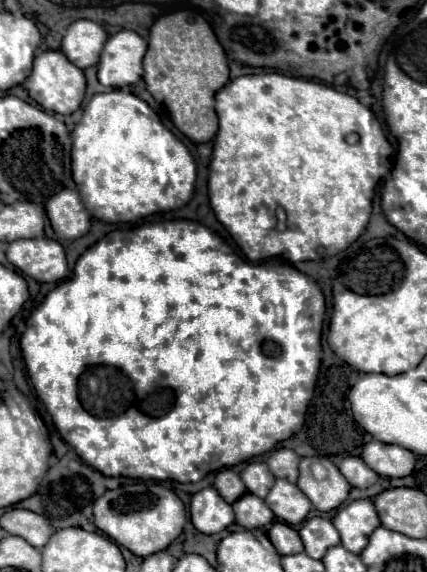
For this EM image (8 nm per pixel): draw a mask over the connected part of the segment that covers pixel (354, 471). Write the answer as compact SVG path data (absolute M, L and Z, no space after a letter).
M357 456L343 458L339 464L339 470L347 478L347 482L355 488L369 488L377 482L377 474Z

